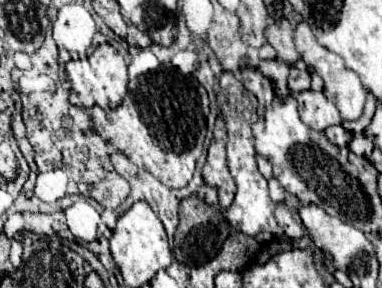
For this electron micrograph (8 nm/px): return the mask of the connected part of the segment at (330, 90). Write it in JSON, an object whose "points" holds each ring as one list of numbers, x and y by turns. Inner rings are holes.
{"points":[[297,23,295,27,295,49,297,53,301,55,301,59,305,61,305,65,309,65,323,81,325,81,325,87,323,87,323,93,329,101,335,103,335,107,339,109,341,113,341,119,343,121,353,121,353,119,359,119,361,113,363,113,363,103,365,103,365,89,361,85,361,79,355,71,347,69,343,65,343,59,335,53,331,53,329,49,325,49,323,45,317,43,315,35,311,33,309,25,307,23]]}

